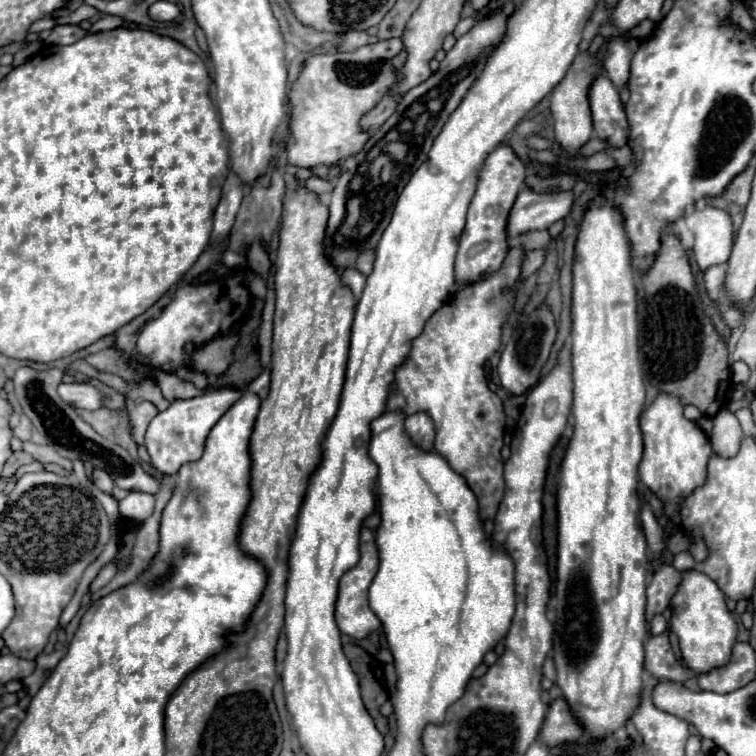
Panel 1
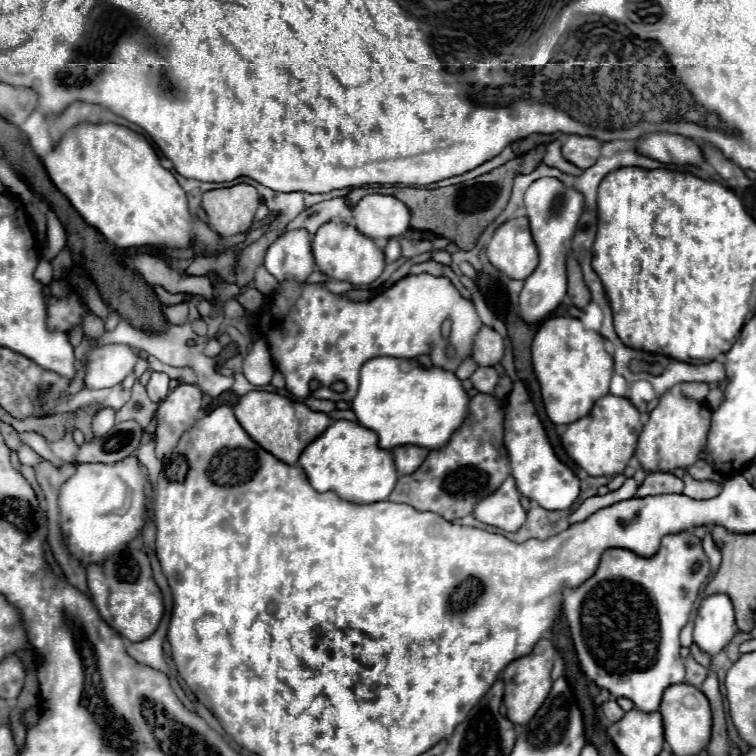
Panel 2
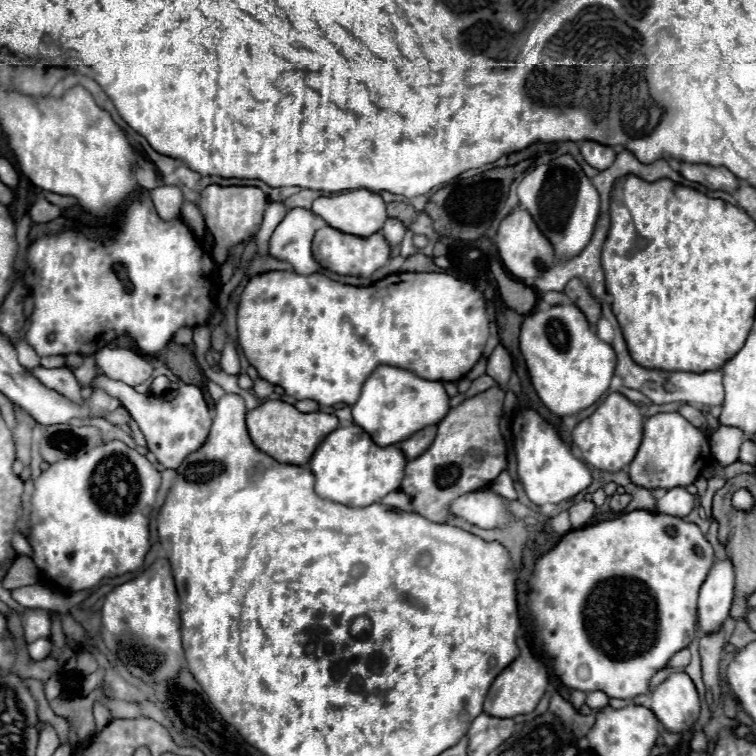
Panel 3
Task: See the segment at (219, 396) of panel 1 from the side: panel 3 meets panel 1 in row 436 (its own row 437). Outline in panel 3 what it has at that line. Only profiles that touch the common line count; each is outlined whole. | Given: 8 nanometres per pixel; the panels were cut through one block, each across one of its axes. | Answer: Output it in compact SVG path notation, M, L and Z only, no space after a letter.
M104 374L92 378L90 386L100 388L122 402L122 406L130 412L130 416L138 422L142 434L146 436L148 450L156 456L156 460L164 468L178 468L178 464L182 464L182 460L190 452L196 452L206 442L206 436L212 426L212 416L204 400L204 394L198 386L180 384L178 390L166 392L162 396L152 396L152 394L138 394L132 386L126 386L118 380L110 380Z

